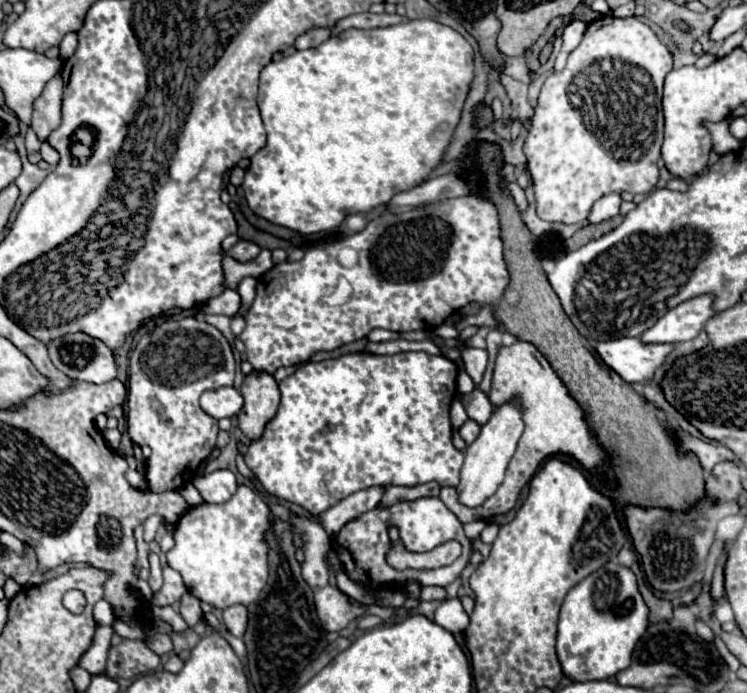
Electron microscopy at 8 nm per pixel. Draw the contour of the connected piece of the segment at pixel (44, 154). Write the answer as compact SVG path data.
M48 142L42 143L40 147L40 155L44 161L56 166L59 162L59 154L53 149Z

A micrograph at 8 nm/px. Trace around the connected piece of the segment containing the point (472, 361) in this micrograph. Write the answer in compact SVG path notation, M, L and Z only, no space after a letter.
M463 349L463 363L465 363L465 371L469 373L469 377L473 379L475 385L481 383L481 377L485 373L487 367L487 351L485 349Z

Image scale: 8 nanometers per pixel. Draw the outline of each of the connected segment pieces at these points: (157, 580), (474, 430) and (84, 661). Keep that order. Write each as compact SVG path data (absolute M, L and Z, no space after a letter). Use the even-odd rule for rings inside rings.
M155 553L149 555L149 563L151 563L151 575L149 575L149 585L153 589L153 593L159 593L161 591L161 585L163 585L163 577L161 577L161 563L159 563L159 557Z
M467 419L463 423L463 427L459 429L459 435L465 439L465 443L473 443L477 439L477 435L479 435L479 429L481 429L481 425L477 425L477 421Z
M101 625L97 627L93 645L87 649L87 653L81 657L79 665L87 669L91 675L103 673L105 671L105 661L107 661L107 651L111 645L111 635L113 635L113 625Z

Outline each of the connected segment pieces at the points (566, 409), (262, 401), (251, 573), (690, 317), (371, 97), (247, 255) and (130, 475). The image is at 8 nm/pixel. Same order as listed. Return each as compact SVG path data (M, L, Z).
M519 341L511 347L501 347L495 363L493 387L489 393L493 407L498 407L513 397L521 399L525 431L519 439L513 459L509 461L505 481L501 483L501 487L493 493L493 497L489 497L477 509L469 509L461 505L457 497L457 489L453 487L441 489L441 501L457 515L461 523L489 519L511 511L517 503L521 489L531 481L531 477L535 475L539 465L547 459L547 455L569 455L577 459L607 489L617 489L617 481L607 479L605 469L601 469L601 449L597 449L597 441L593 441L593 429L589 429L589 421L585 421L585 409L581 409L581 405L573 401L569 389L565 389L565 383L557 377L557 373L551 369L549 361L537 351L537 347L525 341Z
M253 369L245 375L239 391L245 399L245 405L237 415L239 427L249 439L259 439L265 423L275 415L279 405L277 381L271 373Z
M239 485L227 503L189 507L189 513L173 523L175 547L167 551L167 563L181 573L185 587L197 599L219 609L249 605L257 599L269 577L269 545L265 533L273 521L277 521L277 515L269 505L251 487Z
M713 295L691 297L681 305L669 309L651 329L647 329L641 339L645 343L681 343L699 335L705 321L709 321L717 311L713 309Z
M433 19L403 21L399 25L391 25L383 29L369 29L369 31L349 29L341 33L341 37L331 37L317 49L295 51L293 55L287 55L281 61L271 61L261 71L261 83L259 83L259 95L257 95L257 105L259 105L263 125L267 131L267 145L251 157L251 165L243 181L243 191L245 191L251 211L275 225L283 225L299 233L319 233L319 231L329 231L337 227L351 213L369 213L375 207L385 205L395 193L413 189L413 185L423 183L429 177L429 173L445 157L453 131L461 121L461 109L469 95L473 77L475 77L473 75L473 47L455 29L441 25Z
M237 241L231 249L229 249L229 253L231 253L231 257L233 259L237 259L237 261L241 261L241 263L249 263L249 261L253 261L257 255L259 255L259 245L255 245L255 243L251 243L251 241Z
M128 470L125 476L132 487L140 490L148 489L144 475L137 470Z

